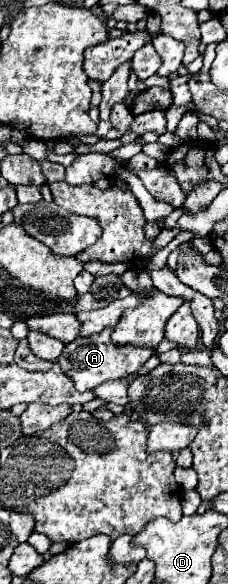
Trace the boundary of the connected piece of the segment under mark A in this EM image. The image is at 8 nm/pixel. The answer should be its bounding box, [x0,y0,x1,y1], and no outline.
[60,329,156,391]

